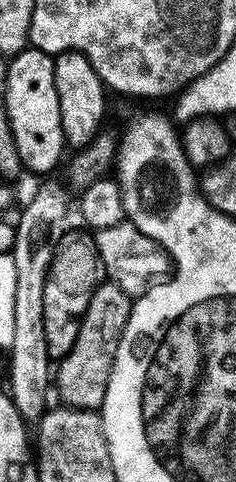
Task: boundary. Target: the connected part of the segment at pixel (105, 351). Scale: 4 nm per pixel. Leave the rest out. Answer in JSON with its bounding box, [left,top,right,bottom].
[53,281,132,411]

